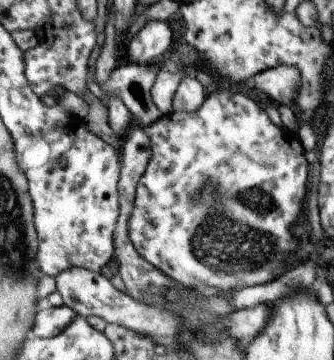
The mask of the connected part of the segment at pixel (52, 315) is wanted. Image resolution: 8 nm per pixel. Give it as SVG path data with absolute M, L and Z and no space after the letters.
M63 304L60 307L50 307L38 312L35 326L32 330L34 337L49 339L67 330L77 317L75 309Z

